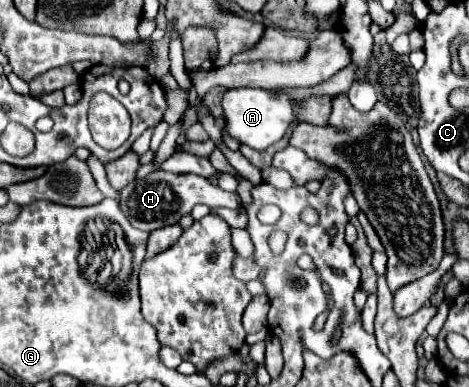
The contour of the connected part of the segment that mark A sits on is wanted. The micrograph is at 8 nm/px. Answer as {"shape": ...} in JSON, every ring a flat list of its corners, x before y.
{"shape":[[227,89,221,105,227,137,245,143,257,151,263,151,271,143,279,141,285,135,287,127,295,121,293,99,285,93,273,93,265,89]]}

